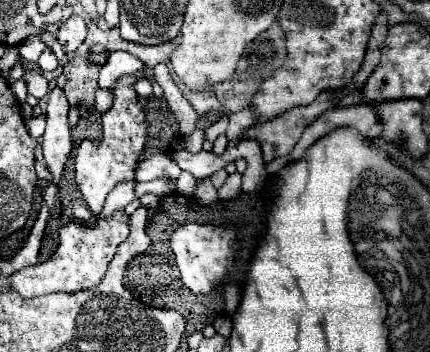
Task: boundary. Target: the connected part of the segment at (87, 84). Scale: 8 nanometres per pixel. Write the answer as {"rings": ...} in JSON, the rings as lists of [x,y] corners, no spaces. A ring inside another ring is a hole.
{"rings":[[[76,56],[64,66],[64,74],[68,78],[64,92],[72,106],[94,106],[94,92],[98,90],[98,72],[100,66],[86,56]]]}

